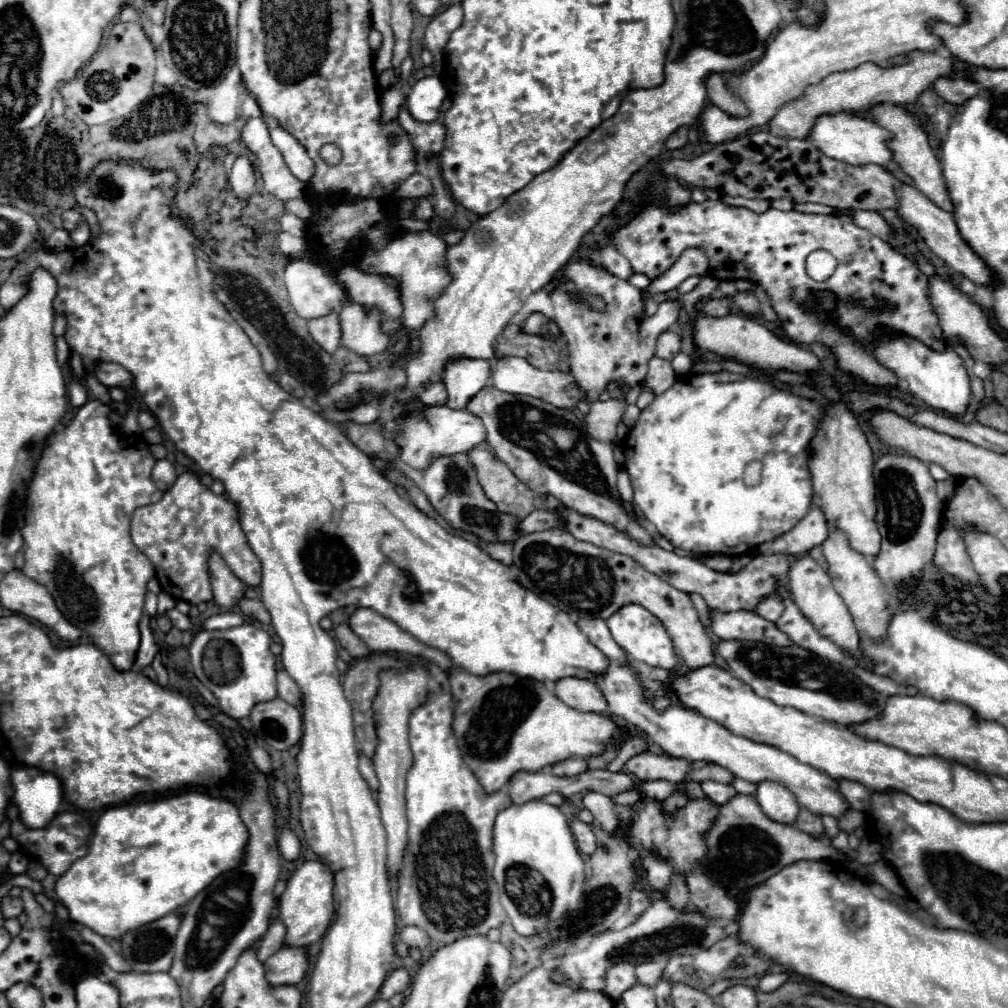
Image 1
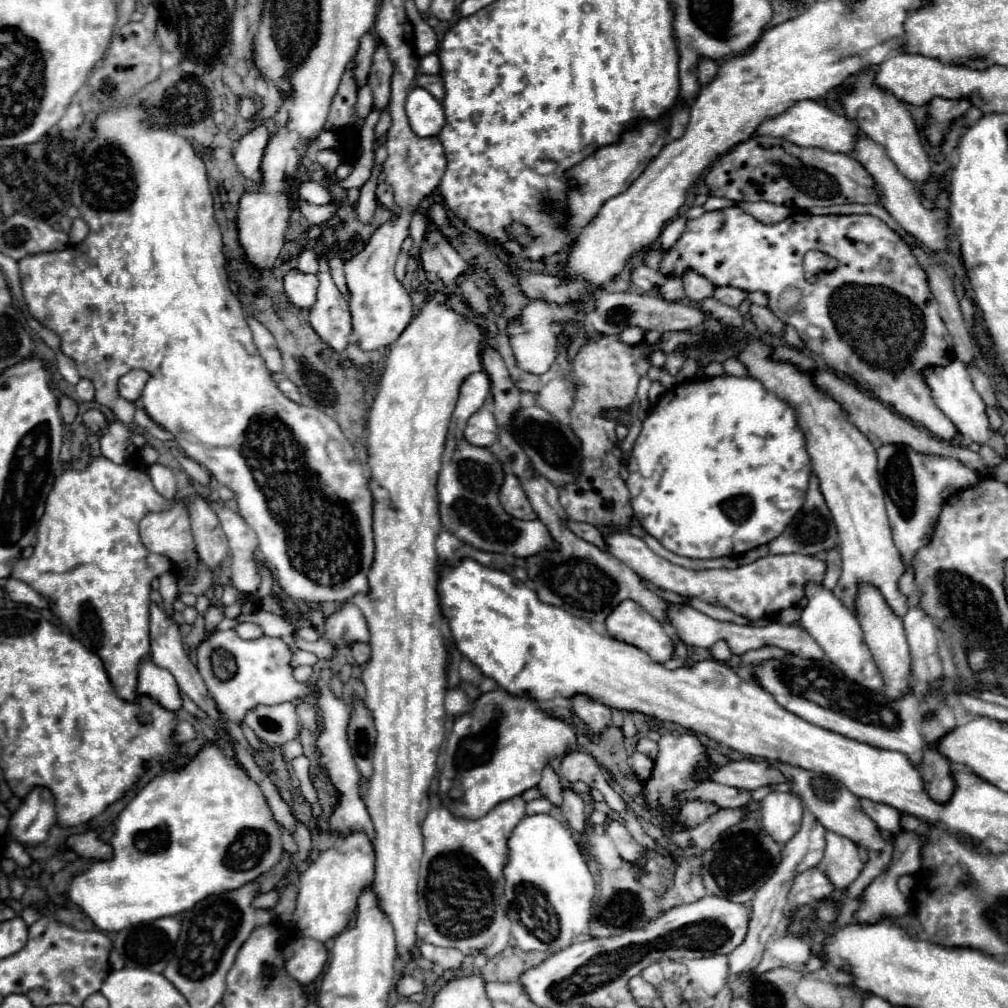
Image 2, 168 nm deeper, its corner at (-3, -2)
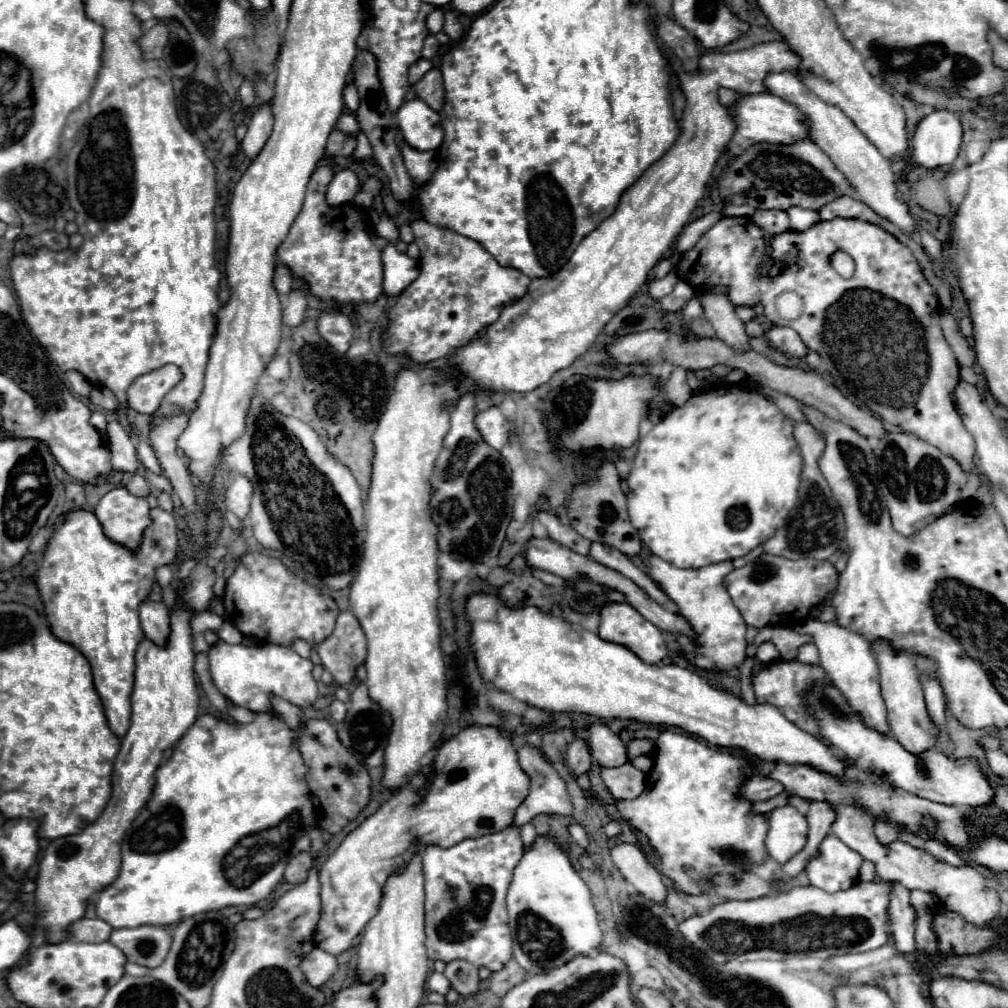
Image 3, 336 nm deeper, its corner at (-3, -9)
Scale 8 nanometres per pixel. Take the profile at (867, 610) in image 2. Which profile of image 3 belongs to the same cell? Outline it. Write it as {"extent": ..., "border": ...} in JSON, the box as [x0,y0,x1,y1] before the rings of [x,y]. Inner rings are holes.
{"extent":[871,641,939,753],"border":[[[877,641],[871,645],[875,659],[881,671],[881,693],[889,711],[891,735],[909,751],[909,753],[925,753],[933,749],[939,737],[939,729],[931,725],[931,717],[927,717],[927,705],[923,701],[923,687],[919,685],[919,675],[915,673],[915,659],[909,653],[897,653],[887,641]]]}

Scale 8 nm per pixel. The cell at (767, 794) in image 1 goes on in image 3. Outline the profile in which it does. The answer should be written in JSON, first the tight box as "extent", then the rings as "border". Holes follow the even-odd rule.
{"extent":[767,805,807,863],"border":[[[785,805],[769,813],[767,851],[779,863],[787,863],[803,849],[807,841],[807,819],[793,807]]]}

